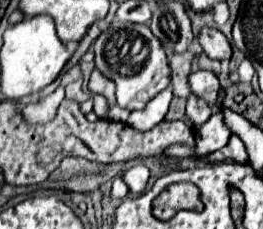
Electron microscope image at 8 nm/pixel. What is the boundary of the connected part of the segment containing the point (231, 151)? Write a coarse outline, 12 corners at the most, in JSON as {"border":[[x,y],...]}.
{"border":[[237,135],[229,139],[221,151],[201,161],[227,161],[247,163],[245,145]]}

